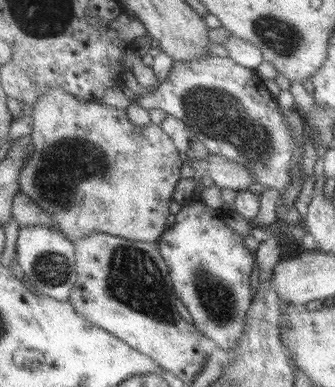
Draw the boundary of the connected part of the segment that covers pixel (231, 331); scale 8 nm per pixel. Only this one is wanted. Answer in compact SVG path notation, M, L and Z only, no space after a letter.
M190 200L175 213L173 224L160 234L156 242L167 265L174 295L189 311L193 327L206 337L211 346L234 350L242 335L245 315L253 298L250 291L250 272L255 258L253 251L242 244L241 235L221 222L225 212L226 210L205 206L201 201Z

